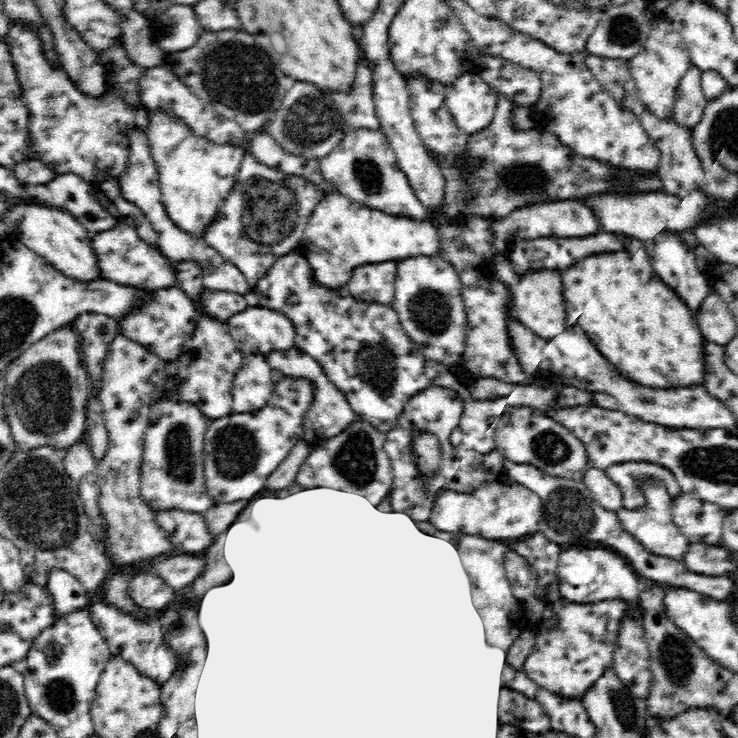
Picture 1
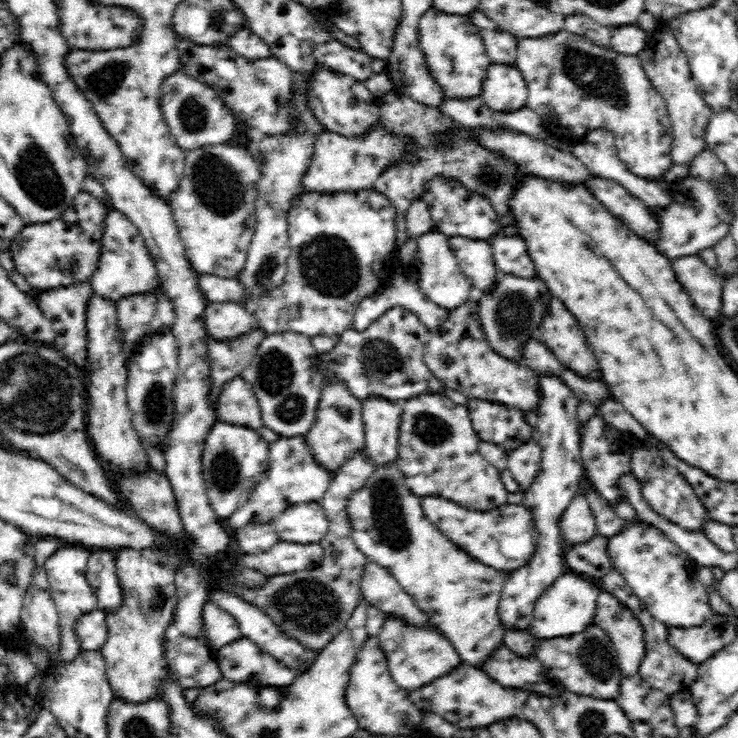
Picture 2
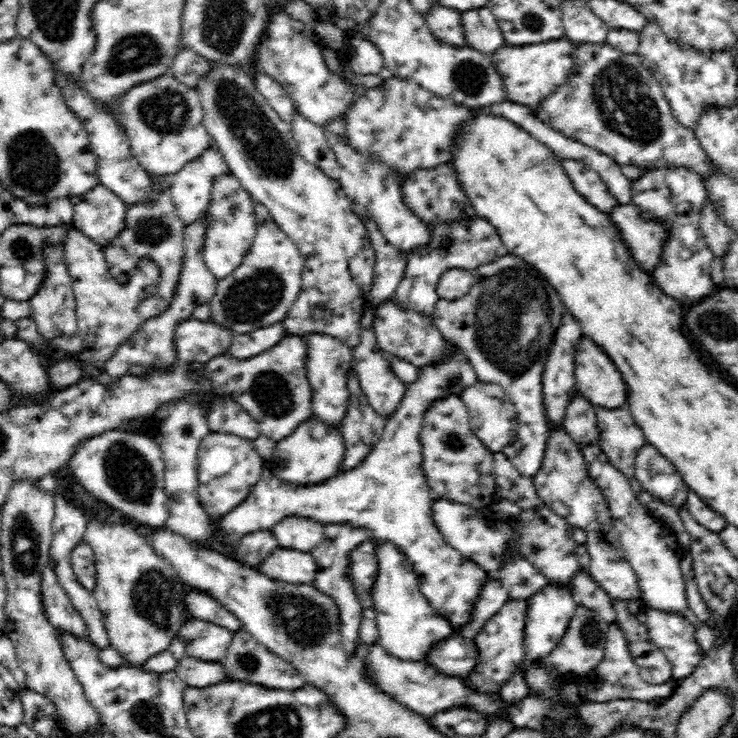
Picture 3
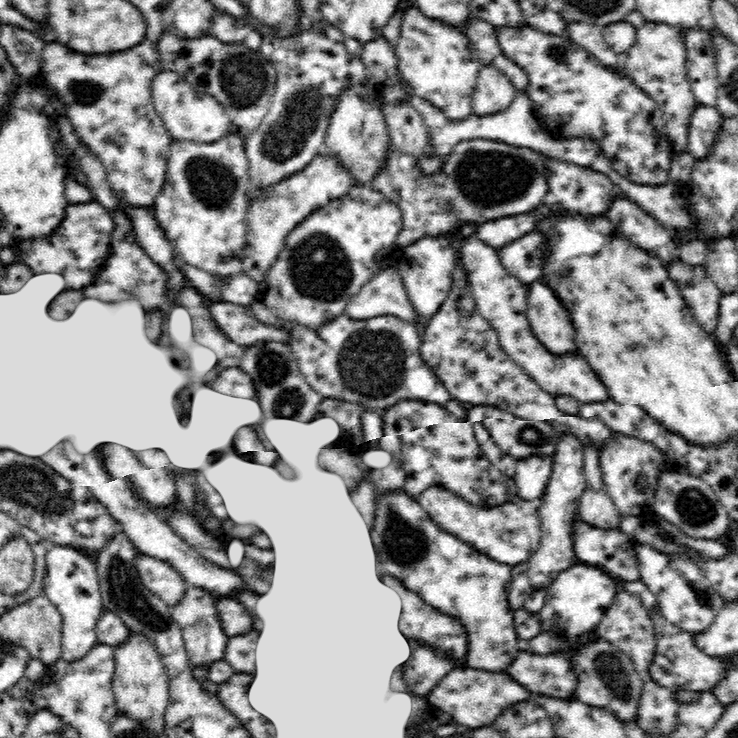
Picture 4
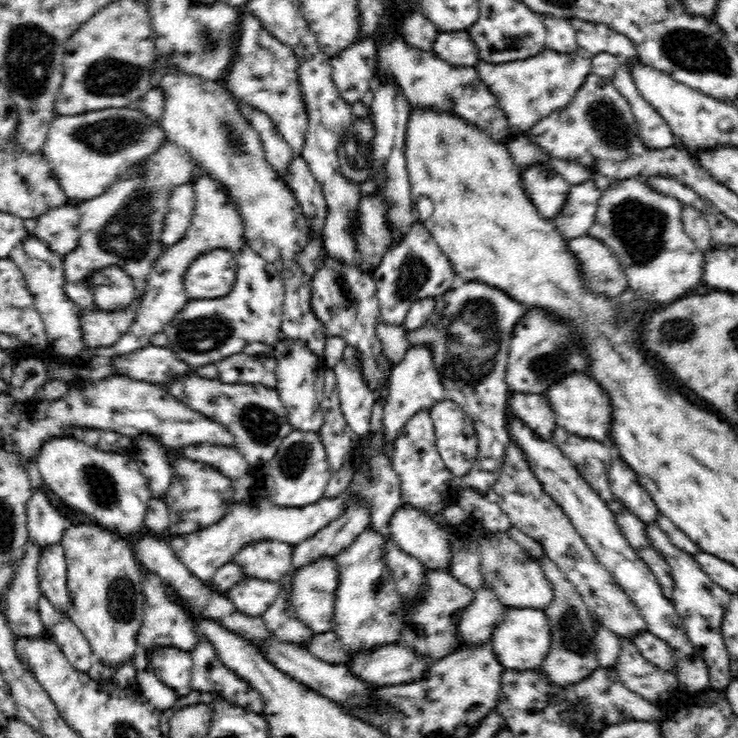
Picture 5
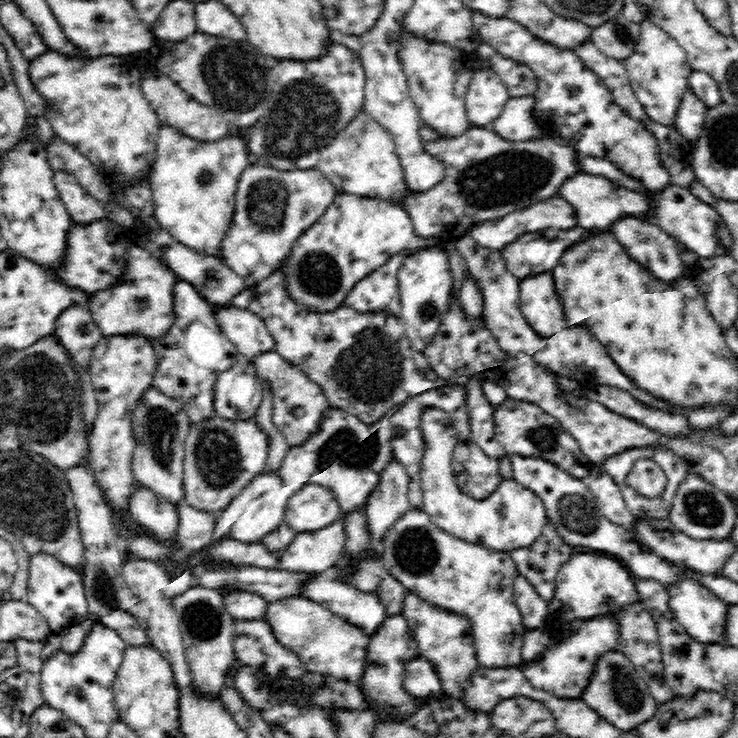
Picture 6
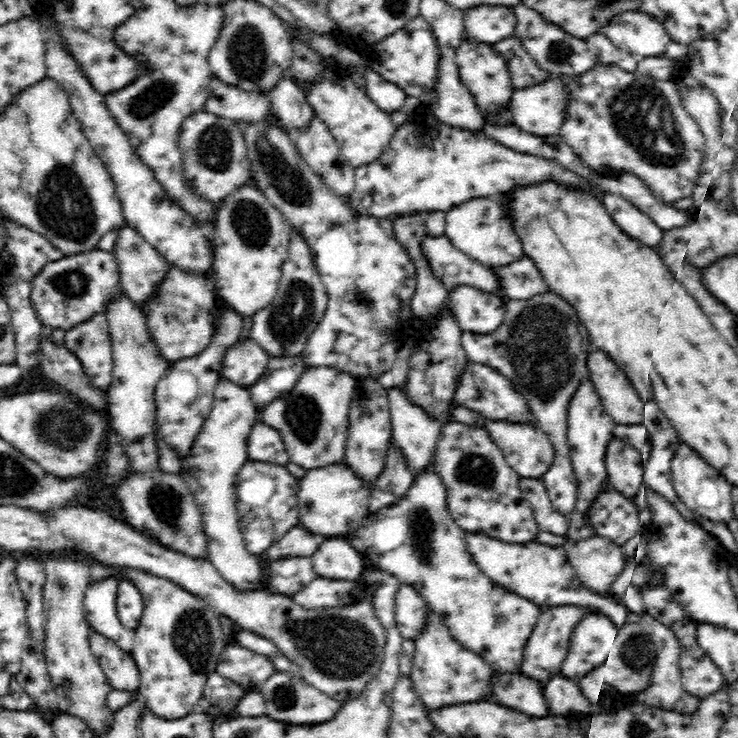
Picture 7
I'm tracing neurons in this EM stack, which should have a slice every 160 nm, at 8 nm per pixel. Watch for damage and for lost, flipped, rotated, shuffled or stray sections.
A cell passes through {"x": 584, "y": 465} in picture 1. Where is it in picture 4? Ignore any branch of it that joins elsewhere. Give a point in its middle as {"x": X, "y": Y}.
{"x": 521, "y": 434}

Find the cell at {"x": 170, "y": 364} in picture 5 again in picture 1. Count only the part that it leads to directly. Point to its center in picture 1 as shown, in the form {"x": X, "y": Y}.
{"x": 255, "y": 332}

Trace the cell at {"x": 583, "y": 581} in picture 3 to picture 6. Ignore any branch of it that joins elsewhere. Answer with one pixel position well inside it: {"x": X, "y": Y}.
{"x": 513, "y": 519}

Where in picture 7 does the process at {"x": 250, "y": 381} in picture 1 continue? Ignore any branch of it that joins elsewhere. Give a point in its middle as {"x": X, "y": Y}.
{"x": 265, "y": 444}

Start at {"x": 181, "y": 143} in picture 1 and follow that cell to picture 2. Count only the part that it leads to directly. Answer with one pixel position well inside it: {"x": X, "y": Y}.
{"x": 215, "y": 206}

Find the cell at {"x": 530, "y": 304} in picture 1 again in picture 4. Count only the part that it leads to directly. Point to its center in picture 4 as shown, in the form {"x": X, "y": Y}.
{"x": 550, "y": 324}

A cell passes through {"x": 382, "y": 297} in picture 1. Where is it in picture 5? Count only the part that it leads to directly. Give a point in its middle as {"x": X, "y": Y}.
{"x": 468, "y": 329}

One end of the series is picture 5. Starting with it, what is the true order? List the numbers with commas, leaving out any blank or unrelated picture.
5, 3, 7, 2, 4, 6, 1

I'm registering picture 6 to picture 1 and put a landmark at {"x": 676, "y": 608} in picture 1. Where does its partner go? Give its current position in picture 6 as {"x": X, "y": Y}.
{"x": 690, "y": 610}

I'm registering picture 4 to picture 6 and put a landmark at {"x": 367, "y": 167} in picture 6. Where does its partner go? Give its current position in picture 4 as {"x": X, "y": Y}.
{"x": 369, "y": 163}

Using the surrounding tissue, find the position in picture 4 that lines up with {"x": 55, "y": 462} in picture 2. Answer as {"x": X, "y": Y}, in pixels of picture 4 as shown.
{"x": 47, "y": 463}

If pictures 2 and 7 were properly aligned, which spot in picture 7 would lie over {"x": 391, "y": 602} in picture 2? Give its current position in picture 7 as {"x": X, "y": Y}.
{"x": 427, "y": 634}

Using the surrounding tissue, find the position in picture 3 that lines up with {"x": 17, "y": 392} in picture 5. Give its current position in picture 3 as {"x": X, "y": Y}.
{"x": 48, "y": 378}

